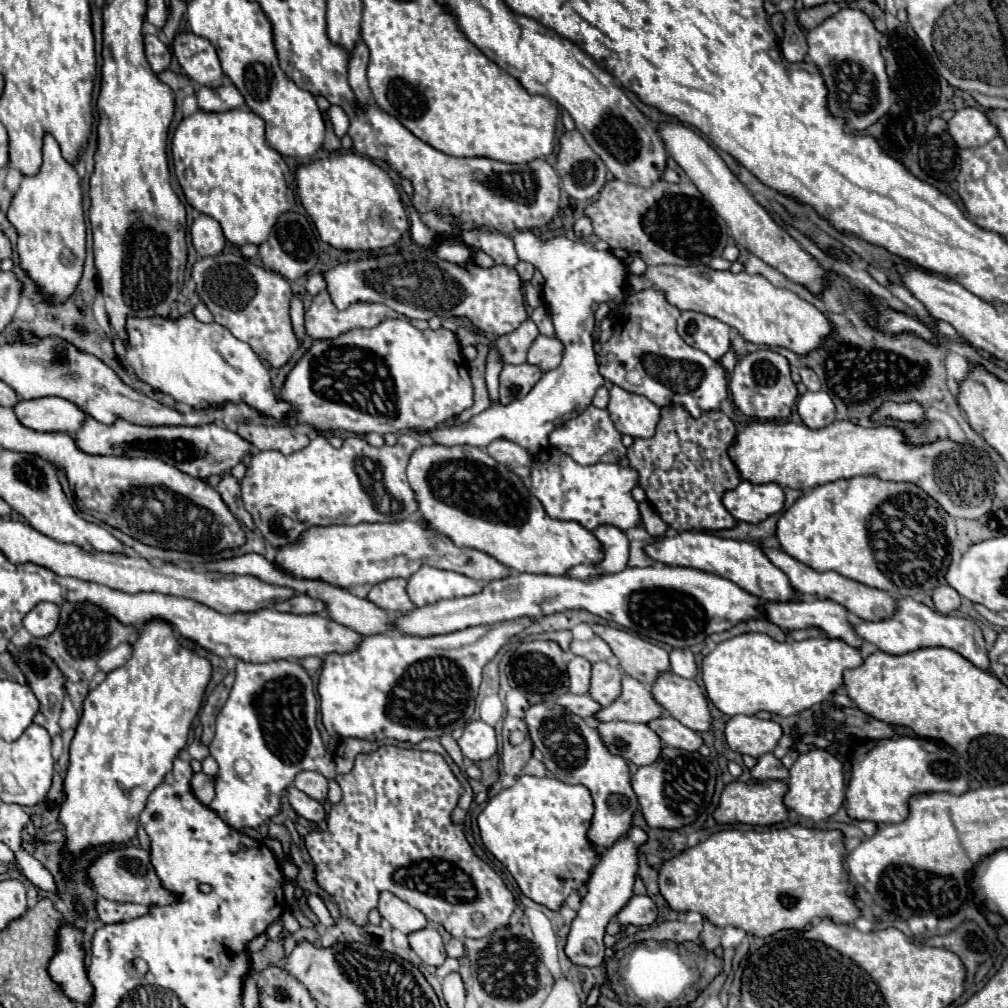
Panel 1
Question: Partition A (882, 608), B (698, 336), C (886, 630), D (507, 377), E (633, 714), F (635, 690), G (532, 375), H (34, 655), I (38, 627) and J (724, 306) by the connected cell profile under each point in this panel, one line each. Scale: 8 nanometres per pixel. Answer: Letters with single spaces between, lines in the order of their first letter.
A
B
C
D G
E F
H
I
J

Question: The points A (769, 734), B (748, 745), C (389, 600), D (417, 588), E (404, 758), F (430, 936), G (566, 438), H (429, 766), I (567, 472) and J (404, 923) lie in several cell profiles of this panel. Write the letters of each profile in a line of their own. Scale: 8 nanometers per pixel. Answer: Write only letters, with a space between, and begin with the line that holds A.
A B
C
D
E H
F
G
I
J

